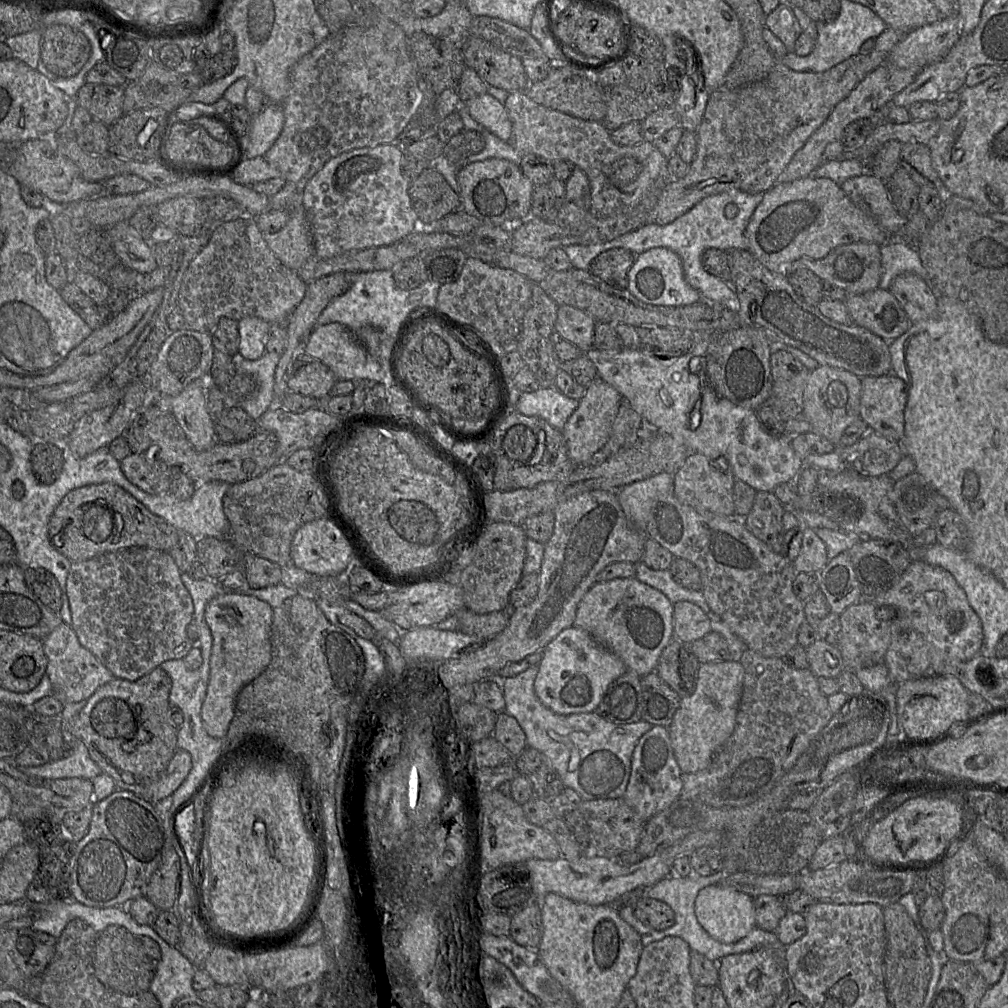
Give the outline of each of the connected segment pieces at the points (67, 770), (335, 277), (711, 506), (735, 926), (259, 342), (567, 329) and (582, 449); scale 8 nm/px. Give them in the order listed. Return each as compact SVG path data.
M73 739L74 752L71 756L57 761L50 760L44 765L20 769L30 779L49 780L59 778L94 779L102 773L100 767L91 759L90 754L79 739Z
M336 272L327 276L318 278L308 283L307 290L303 300L292 311L288 317L285 326L288 333L287 347L280 356L280 360L276 366L274 374L274 394L275 403L280 403L283 396L288 392L288 379L292 372L292 366L295 360L305 353L305 348L309 336L316 326L316 322L322 311L335 297L345 293L353 284L353 276L355 273Z
M692 453L673 475L673 494L682 503L691 506L699 513L713 513L732 517L735 515L734 482L734 474L724 457L710 460L703 454Z
M713 884L702 888L695 899L694 909L698 923L714 940L736 943L756 927L754 898L732 887Z
M257 317L238 321L240 358L257 360L266 352L266 337L271 324Z
M561 305L557 309L555 332L582 352L587 352L593 347L595 323L596 321L582 310Z
M599 377L586 387L578 407L561 430L569 457L575 466L586 465L600 457L600 451L610 436L613 422L623 399L614 387Z

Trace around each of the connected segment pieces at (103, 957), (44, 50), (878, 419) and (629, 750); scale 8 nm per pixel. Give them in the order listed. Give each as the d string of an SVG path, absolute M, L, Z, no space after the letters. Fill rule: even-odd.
M109 925L97 934L93 959L95 975L101 983L115 991L127 995L149 991L157 963L146 953L136 935L122 926Z
M51 25L44 30L37 71L47 78L47 70L68 78L88 61L91 45L87 36L69 25Z
M893 373L861 378L860 418L870 430L896 442L904 436L907 386Z
M538 665L501 681L505 699L505 712L514 717L526 736L527 747L540 751L557 772L565 788L576 791L584 800L623 798L630 774L632 755L640 738L653 726L646 721L631 724L615 724L595 712L559 715L547 708L534 691L534 681L539 672Z

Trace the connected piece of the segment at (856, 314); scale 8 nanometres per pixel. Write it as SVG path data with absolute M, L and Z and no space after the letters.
M877 288L864 294L848 295L844 301L851 322L885 341L893 341L911 326L897 299L888 289Z

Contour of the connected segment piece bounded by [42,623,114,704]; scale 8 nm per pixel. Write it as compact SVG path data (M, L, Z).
M60 624L42 639L42 642L47 657L46 674L52 686L50 695L54 695L63 704L87 701L99 687L114 678L113 674L80 644L71 626Z

